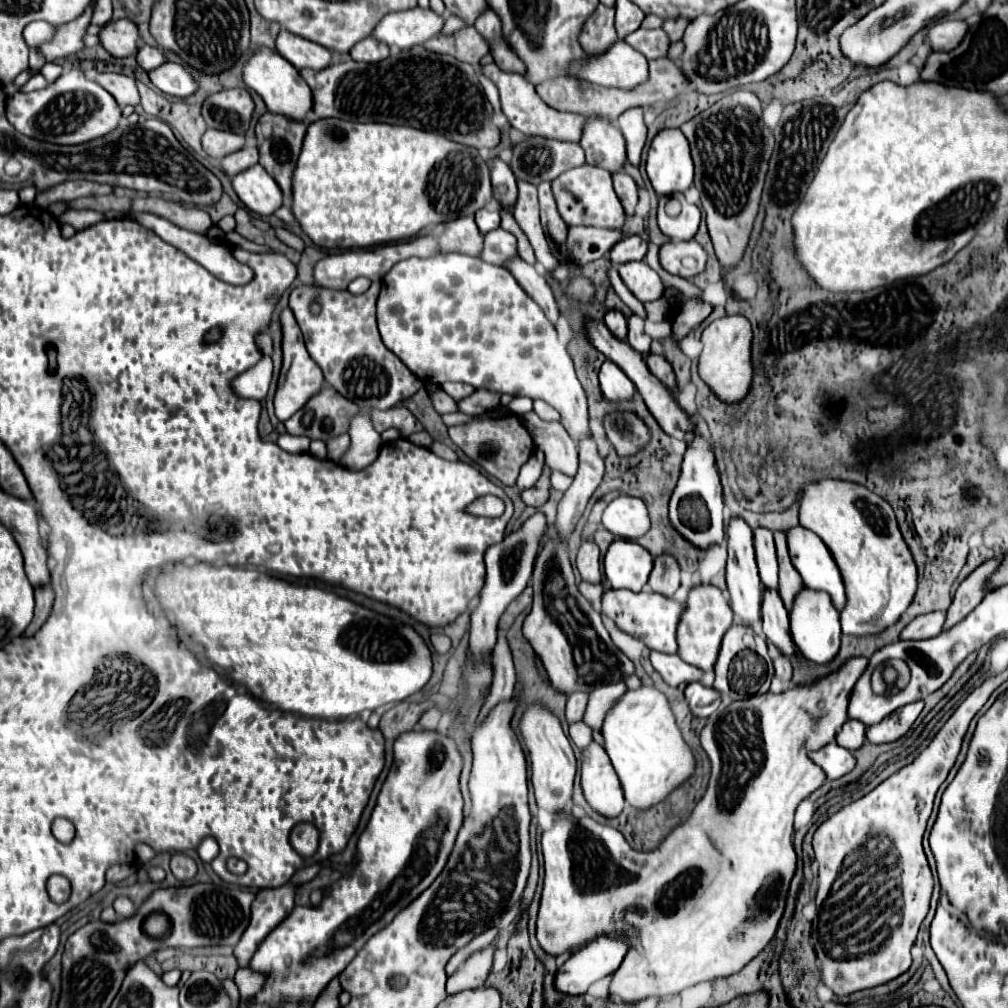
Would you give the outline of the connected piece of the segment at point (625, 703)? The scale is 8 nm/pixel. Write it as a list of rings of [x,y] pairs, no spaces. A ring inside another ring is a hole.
[[[654,687],[628,691],[608,713],[602,735],[606,739],[606,753],[622,783],[624,797],[638,811],[662,803],[674,789],[694,775],[694,753],[682,739],[668,699]]]

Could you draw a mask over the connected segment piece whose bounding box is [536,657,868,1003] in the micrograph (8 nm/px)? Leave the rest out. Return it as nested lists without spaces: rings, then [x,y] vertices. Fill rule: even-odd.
[[[850,657],[850,659],[844,661],[844,665],[838,671],[834,671],[826,677],[820,677],[812,685],[796,685],[796,687],[790,687],[782,693],[758,693],[752,699],[730,703],[718,717],[714,717],[714,715],[708,717],[708,723],[704,725],[702,735],[700,735],[702,749],[708,753],[708,757],[712,761],[712,777],[710,777],[708,789],[706,789],[704,797],[698,801],[698,805],[694,807],[688,821],[678,825],[662,841],[662,845],[658,849],[650,851],[650,853],[634,851],[632,847],[628,847],[626,839],[616,829],[600,825],[590,817],[582,817],[578,821],[568,821],[568,819],[558,817],[554,821],[554,827],[550,831],[542,833],[542,853],[544,853],[546,877],[544,877],[544,891],[542,891],[542,899],[540,899],[538,921],[536,921],[536,939],[538,939],[540,947],[548,955],[558,957],[566,951],[578,951],[580,947],[584,947],[586,943],[590,943],[592,939],[596,939],[600,935],[626,937],[630,941],[630,949],[628,949],[622,965],[616,969],[616,973],[612,973],[612,983],[610,983],[610,989],[608,989],[610,997],[618,997],[624,1003],[634,1003],[634,1001],[646,999],[650,995],[656,995],[656,997],[678,995],[682,989],[692,987],[700,981],[712,981],[716,977],[728,977],[732,973],[738,973],[742,967],[746,967],[772,941],[772,937],[776,935],[778,923],[782,919],[782,913],[784,913],[788,887],[790,887],[790,881],[796,873],[796,853],[794,853],[794,847],[792,847],[794,811],[796,811],[796,807],[800,805],[802,799],[810,797],[810,793],[814,793],[826,781],[826,773],[816,763],[812,763],[812,759],[808,755],[812,751],[822,749],[826,743],[832,743],[838,729],[846,723],[846,719],[848,719],[846,709],[848,709],[850,693],[856,685],[858,677],[864,673],[866,665],[868,665],[866,657]]]

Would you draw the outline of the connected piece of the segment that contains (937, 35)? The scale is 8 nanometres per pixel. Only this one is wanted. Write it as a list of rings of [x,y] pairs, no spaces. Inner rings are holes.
[[[942,21],[936,23],[930,33],[928,33],[928,45],[932,51],[952,51],[958,47],[958,43],[964,39],[968,33],[968,23],[966,21]]]

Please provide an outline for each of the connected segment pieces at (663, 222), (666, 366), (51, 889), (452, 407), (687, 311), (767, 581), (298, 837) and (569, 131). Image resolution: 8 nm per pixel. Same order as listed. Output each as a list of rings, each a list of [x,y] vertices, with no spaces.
[[[660,197],[660,205],[658,205],[658,225],[662,229],[664,235],[668,235],[672,241],[690,241],[700,225],[700,209],[692,203],[688,203],[684,197],[680,197],[682,201],[682,211],[676,217],[666,215],[664,205],[666,205],[666,197]]]
[[[656,353],[646,355],[646,365],[650,367],[650,371],[652,371],[662,383],[666,383],[670,389],[674,387],[674,371],[672,371],[672,365],[670,365],[662,355],[656,355]]]
[[[52,875],[48,879],[46,889],[48,889],[50,899],[55,903],[64,903],[70,897],[70,881],[66,877],[62,877],[62,875]]]
[[[444,391],[434,393],[434,395],[432,395],[432,403],[434,403],[434,409],[436,409],[440,415],[444,415],[444,413],[456,413],[456,411],[458,411],[456,401],[454,401],[450,395],[446,395]]]
[[[686,299],[684,305],[680,307],[680,311],[672,317],[674,337],[682,339],[684,335],[688,335],[696,323],[702,323],[710,315],[710,311],[712,311],[712,305],[702,303],[702,301],[694,303],[694,301]]]
[[[766,527],[754,529],[754,549],[756,549],[756,565],[760,571],[760,579],[764,587],[778,589],[778,563],[776,563],[776,547],[772,539],[772,531]]]
[[[298,823],[292,829],[290,843],[300,853],[300,856],[310,857],[318,849],[319,837],[320,833],[318,833],[318,829],[312,823]]]
[[[494,63],[488,65],[480,65],[480,73],[486,75],[500,91],[500,103],[502,103],[502,113],[508,117],[510,125],[518,131],[522,131],[524,135],[536,135],[536,137],[546,137],[546,139],[560,139],[560,141],[580,141],[586,117],[584,115],[576,115],[576,113],[562,113],[556,111],[552,107],[548,107],[536,93],[534,85],[528,83],[522,75],[516,73],[506,73],[500,71],[500,67],[496,67]]]

